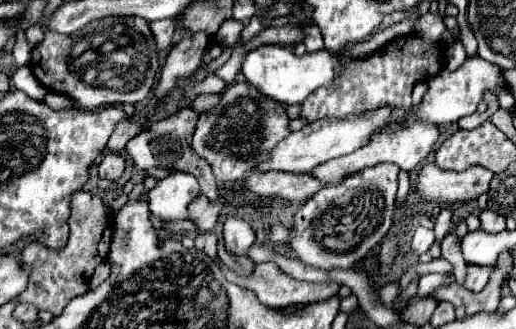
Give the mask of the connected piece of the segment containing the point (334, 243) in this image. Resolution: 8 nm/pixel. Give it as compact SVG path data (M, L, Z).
M381 164L345 176L337 184L325 184L293 216L293 230L287 248L307 266L319 270L351 268L387 234L395 214L399 168Z

